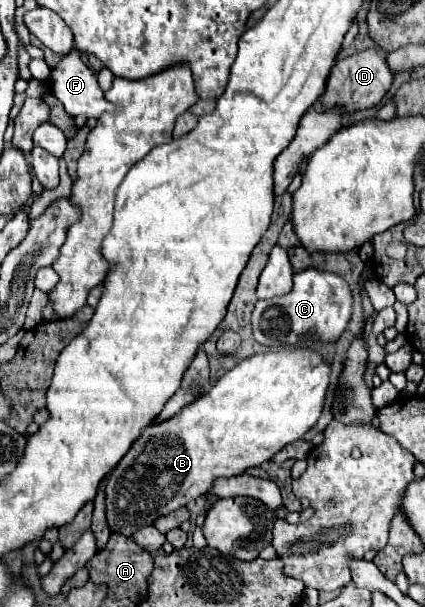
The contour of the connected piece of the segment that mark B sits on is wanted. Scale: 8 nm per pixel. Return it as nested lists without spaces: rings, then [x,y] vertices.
[[[280,348],[254,354],[236,364],[206,394],[198,396],[178,414],[148,426],[106,480],[106,522],[110,532],[130,538],[138,528],[152,526],[160,516],[204,496],[216,478],[230,478],[260,466],[286,444],[300,440],[322,414],[328,378],[330,364],[312,350]]]

